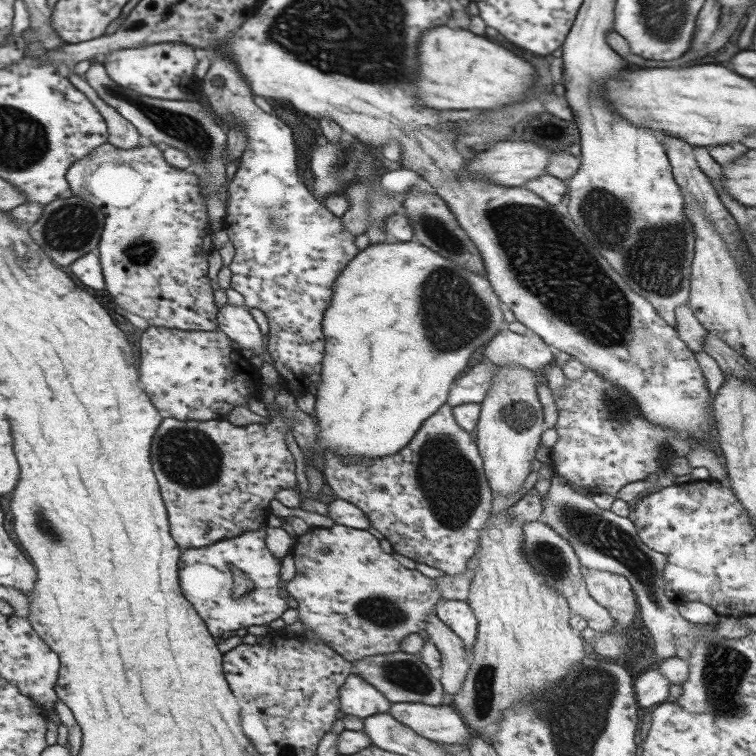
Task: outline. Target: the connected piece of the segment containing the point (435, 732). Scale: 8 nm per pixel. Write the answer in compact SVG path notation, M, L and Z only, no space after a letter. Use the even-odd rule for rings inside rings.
M393 703L389 714L412 730L436 743L466 745L476 733L449 705L430 706L422 703Z

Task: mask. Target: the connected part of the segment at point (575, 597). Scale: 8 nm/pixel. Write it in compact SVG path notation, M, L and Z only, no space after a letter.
M527 522L524 524L523 530L525 533L524 550L526 551L526 559L540 571L542 577L548 580L550 587L557 588L558 592L566 596L570 609L574 610L574 615L582 617L587 622L587 626L597 633L609 631L616 626L616 621L610 616L608 610L600 606L588 594L586 582L580 573L581 562L570 543L543 522Z

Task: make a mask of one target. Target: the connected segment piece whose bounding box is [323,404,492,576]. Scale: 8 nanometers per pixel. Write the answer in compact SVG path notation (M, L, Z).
M445 404L437 411L438 414L434 413L434 418L430 418L422 430L418 429L418 438L410 441L402 454L366 460L352 458L350 463L346 462L345 456L326 453L323 476L339 499L354 503L365 511L373 527L390 539L395 552L456 576L468 570L466 562L478 548L481 530L488 524L488 514L492 510L492 490L484 476L479 448L457 422L453 407Z

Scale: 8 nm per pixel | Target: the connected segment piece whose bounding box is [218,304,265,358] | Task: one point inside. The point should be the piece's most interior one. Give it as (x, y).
(236, 321)

